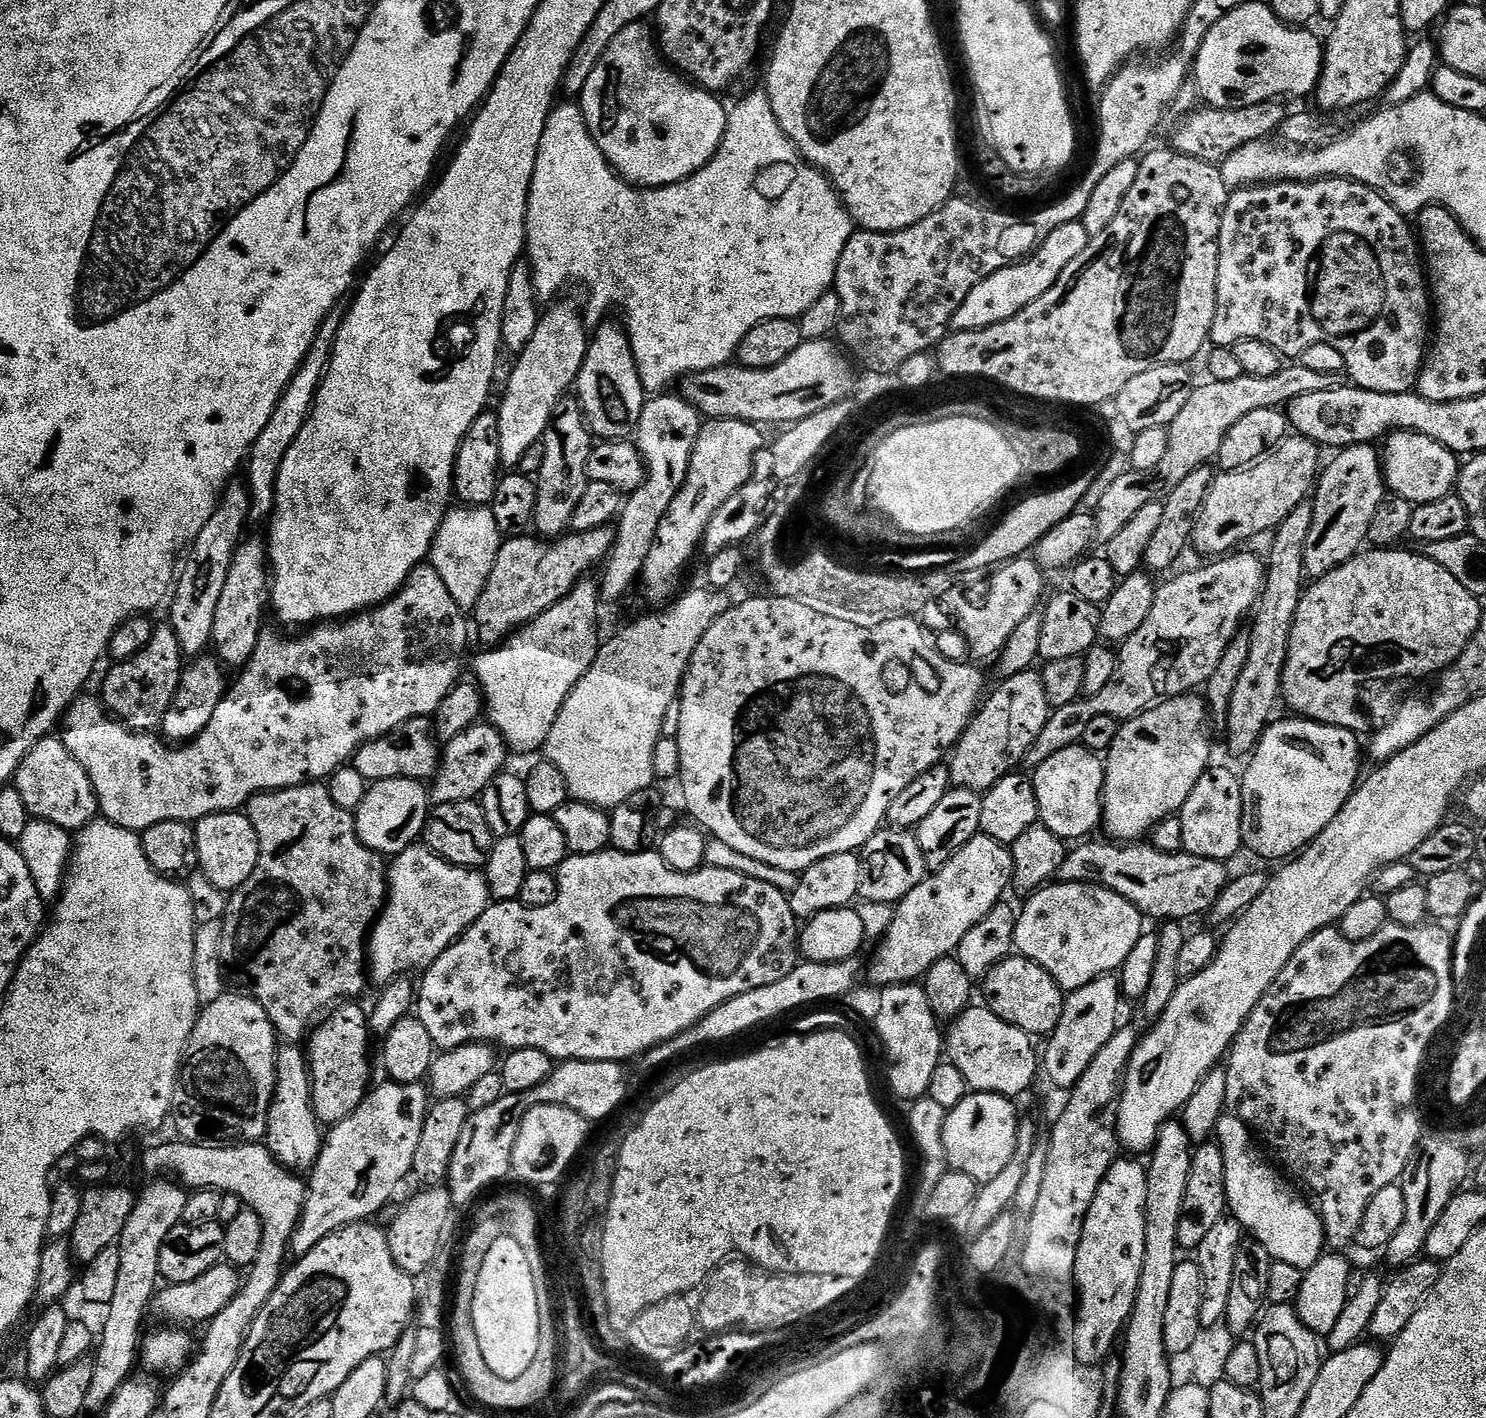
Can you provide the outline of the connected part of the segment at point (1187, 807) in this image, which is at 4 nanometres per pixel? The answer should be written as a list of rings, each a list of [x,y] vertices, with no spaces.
[[[1209,767],[1208,771],[1202,774],[1202,778],[1194,786],[1190,798],[1186,798],[1184,807],[1180,809],[1178,819],[1182,826],[1183,851],[1188,852],[1191,856],[1228,862],[1244,844],[1244,785],[1237,773],[1235,776],[1228,768],[1216,767]]]

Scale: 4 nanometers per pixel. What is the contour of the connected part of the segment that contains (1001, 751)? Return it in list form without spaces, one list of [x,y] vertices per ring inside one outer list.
[[[1029,670],[1003,677],[996,689],[987,693],[960,741],[950,753],[950,780],[955,787],[973,788],[983,793],[1003,776],[1015,773],[1024,764],[1030,746],[1042,734],[1050,715],[1043,675]]]

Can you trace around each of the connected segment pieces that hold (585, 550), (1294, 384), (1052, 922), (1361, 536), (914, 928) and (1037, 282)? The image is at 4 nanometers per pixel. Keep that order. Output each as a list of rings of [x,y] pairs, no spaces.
[[[608,526],[589,532],[572,532],[559,538],[521,534],[505,539],[498,550],[498,558],[494,558],[490,582],[486,582],[486,590],[482,590],[482,598],[478,598],[474,609],[474,624],[480,627],[485,645],[503,644],[517,628],[570,595],[595,564],[600,566],[607,561],[614,541],[616,533]]]
[[[1292,362],[1278,370],[1278,374],[1270,374],[1270,378],[1244,375],[1234,378],[1234,382],[1212,380],[1207,383],[1201,388],[1200,385],[1193,387],[1190,402],[1178,410],[1178,418],[1168,425],[1170,446],[1166,446],[1162,462],[1158,462],[1158,466],[1149,472],[1129,470],[1107,487],[1094,509],[1096,539],[1101,545],[1106,546],[1114,534],[1119,534],[1134,518],[1134,514],[1142,510],[1142,506],[1150,506],[1150,502],[1155,500],[1167,500],[1180,483],[1190,478],[1190,474],[1201,471],[1205,467],[1203,464],[1211,460],[1213,463],[1219,457],[1222,442],[1230,428],[1242,422],[1246,414],[1254,414],[1254,410],[1283,409],[1294,398],[1302,398],[1302,394],[1318,394],[1318,390],[1345,387],[1346,380],[1341,373],[1318,374],[1318,370],[1306,370],[1306,366]]]
[[[1052,882],[1027,897],[1024,909],[1019,909],[1016,917],[1015,951],[1026,959],[1042,966],[1059,982],[1065,993],[1078,990],[1100,976],[1115,973],[1123,968],[1126,958],[1130,958],[1130,950],[1138,946],[1138,938],[1145,935],[1145,917],[1129,900],[1122,898],[1101,884],[1066,884]]]
[[[1355,444],[1339,449],[1333,456],[1329,464],[1327,461],[1323,465],[1311,501],[1312,525],[1310,538],[1306,538],[1304,571],[1312,578],[1325,576],[1361,551],[1370,522],[1374,522],[1374,514],[1386,498],[1382,456],[1373,445]]]
[[[977,834],[974,838],[970,838],[970,842],[966,842],[966,846],[962,846],[962,850],[958,850],[957,852],[955,852],[955,854],[952,857],[950,857],[949,860],[947,860],[947,862],[943,864],[943,866],[935,869],[935,871],[933,871],[931,874],[925,876],[922,882],[918,882],[918,886],[914,886],[914,890],[910,890],[910,894],[906,894],[906,898],[902,898],[900,900],[900,903],[895,905],[896,913],[894,914],[894,922],[890,922],[890,930],[888,931],[888,935],[883,937],[883,939],[881,939],[879,943],[875,945],[875,948],[877,947],[876,953],[873,954],[872,961],[870,961],[869,964],[866,964],[866,976],[869,976],[869,978],[872,979],[873,982],[877,984],[878,986],[877,989],[880,989],[880,990],[889,988],[891,984],[911,984],[913,982],[919,981],[930,970],[930,966],[934,966],[934,962],[938,962],[944,956],[951,956],[953,955],[953,953],[955,953],[956,947],[958,947],[958,945],[962,942],[962,938],[966,938],[966,934],[970,934],[970,930],[974,926],[978,926],[978,922],[982,922],[982,918],[986,918],[986,914],[990,914],[990,910],[994,910],[994,906],[996,904],[1001,903],[1001,901],[1005,899],[1004,891],[1006,891],[1007,888],[1010,888],[1011,884],[1012,884],[1012,853],[1011,851],[1009,851],[1009,849],[1005,847],[1005,845],[1002,845],[999,842],[997,842],[994,838],[990,838],[989,836],[986,836],[983,834]]]
[[[1080,220],[1070,222],[1066,226],[1058,226],[1058,230],[1054,230],[1050,238],[1042,240],[1039,248],[1031,256],[1006,266],[990,274],[990,278],[978,282],[978,286],[974,286],[970,294],[966,294],[966,302],[958,306],[950,325],[951,331],[973,332],[1014,318],[1018,310],[1026,310],[1030,302],[1042,298],[1042,294],[1046,294],[1046,290],[1050,290],[1050,286],[1058,282],[1062,270],[1066,270],[1066,266],[1070,266],[1070,262],[1074,262],[1074,258],[1078,258],[1082,250],[1086,250],[1089,239],[1086,226]]]

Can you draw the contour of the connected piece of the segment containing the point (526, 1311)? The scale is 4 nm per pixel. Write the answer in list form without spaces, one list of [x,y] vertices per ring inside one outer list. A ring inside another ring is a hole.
[[[505,1234],[490,1246],[486,1254],[486,1262],[482,1262],[482,1270],[478,1274],[478,1286],[474,1286],[474,1302],[472,1303],[472,1326],[478,1333],[478,1350],[482,1350],[482,1358],[486,1358],[486,1366],[498,1374],[498,1378],[518,1378],[527,1376],[530,1362],[534,1362],[534,1354],[538,1354],[540,1341],[540,1314],[542,1311],[541,1289],[537,1278],[530,1268],[526,1251],[511,1236]]]

